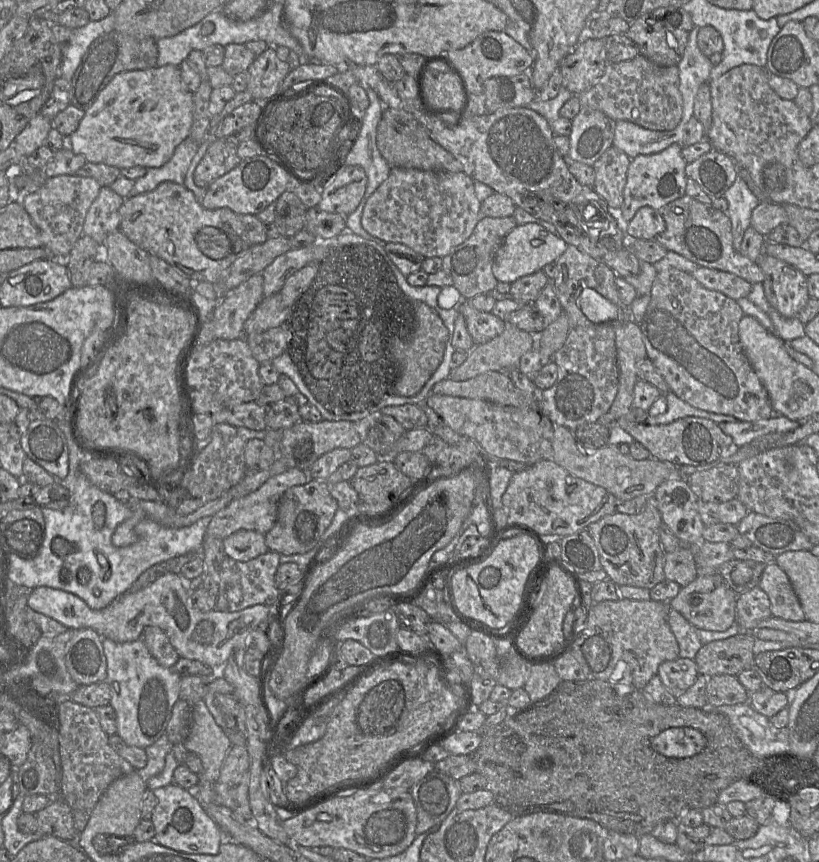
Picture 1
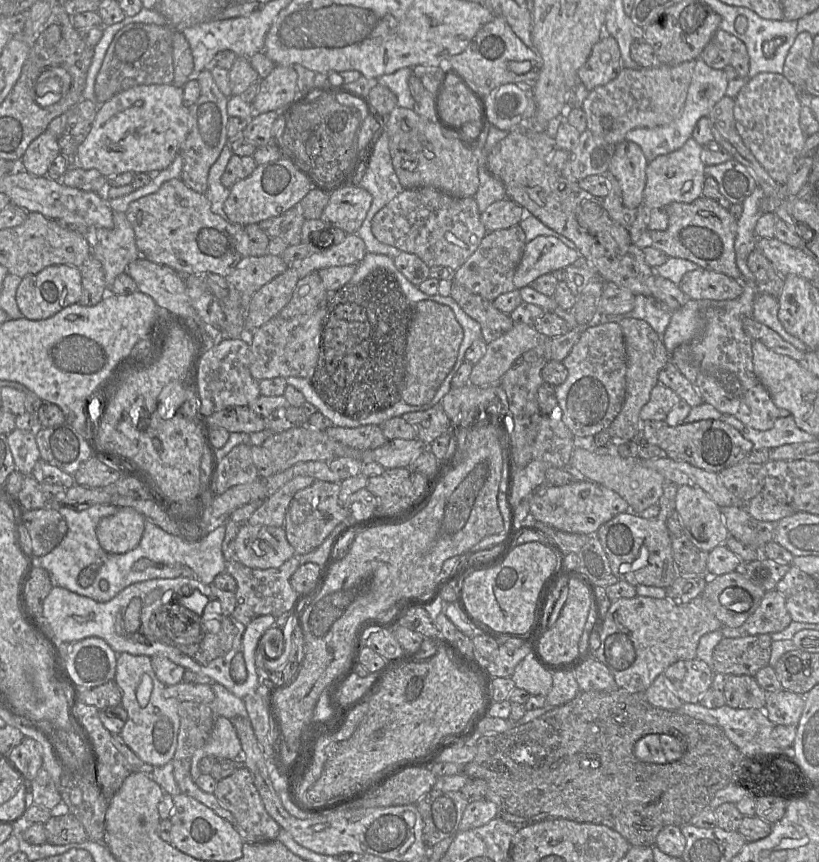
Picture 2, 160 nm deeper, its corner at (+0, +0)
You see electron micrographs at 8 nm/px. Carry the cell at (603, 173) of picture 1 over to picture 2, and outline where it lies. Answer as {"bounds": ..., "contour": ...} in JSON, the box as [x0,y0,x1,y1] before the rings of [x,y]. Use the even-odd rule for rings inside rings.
{"bounds":[608,140,648,208],"contour":[[[625,140],[616,145],[608,173],[618,181],[623,204],[628,208],[637,208],[642,203],[648,163],[636,143]]]}

